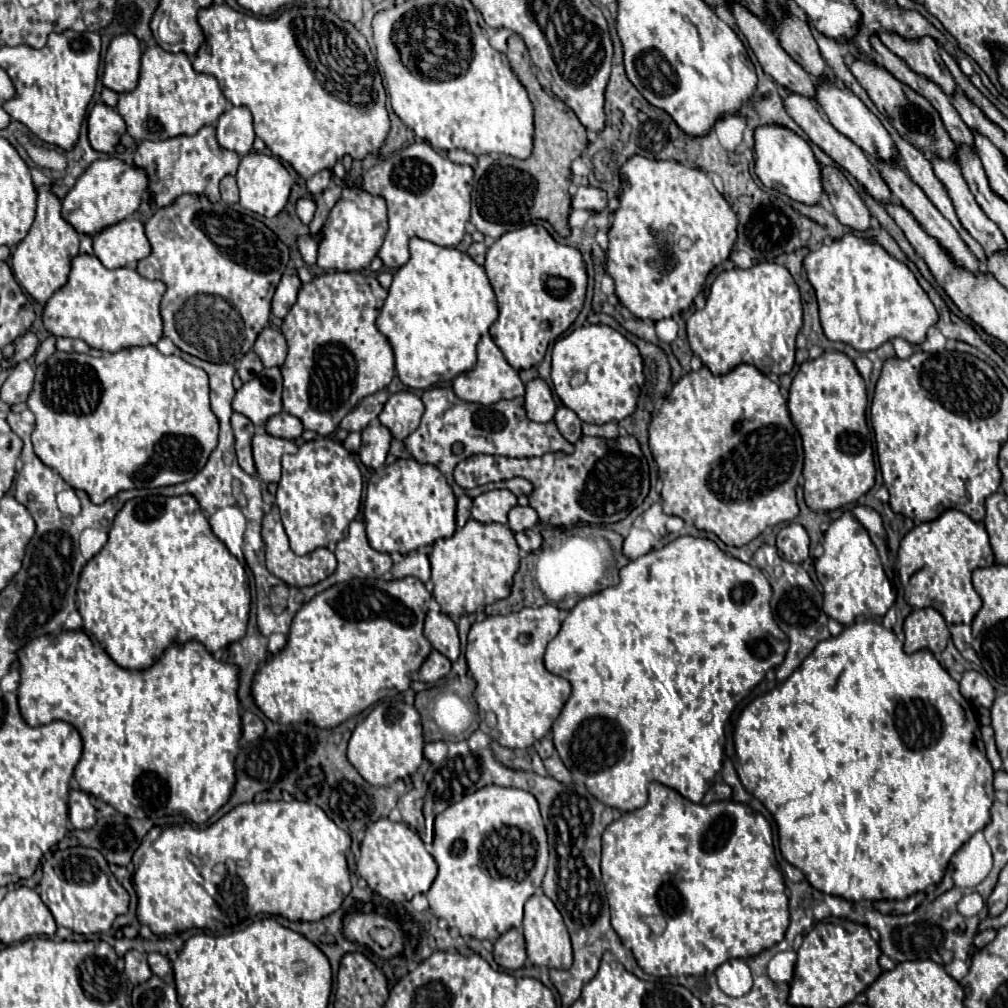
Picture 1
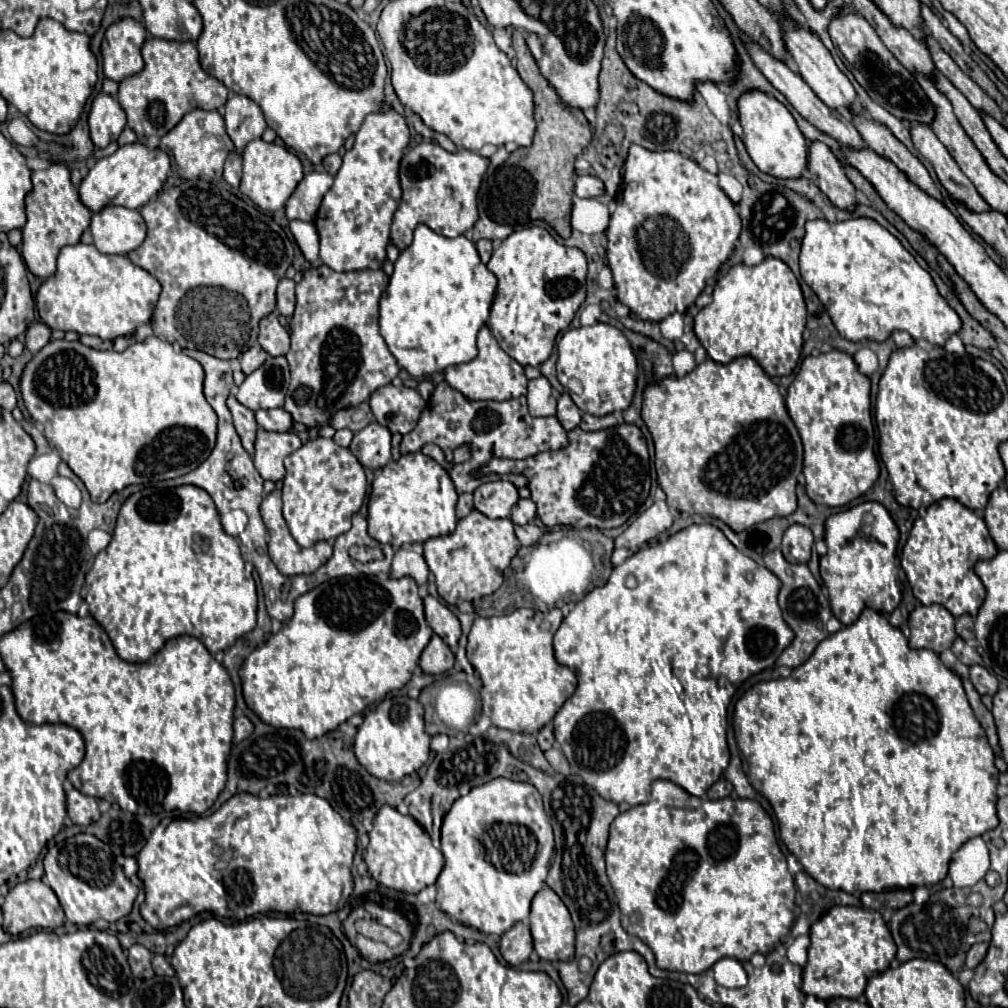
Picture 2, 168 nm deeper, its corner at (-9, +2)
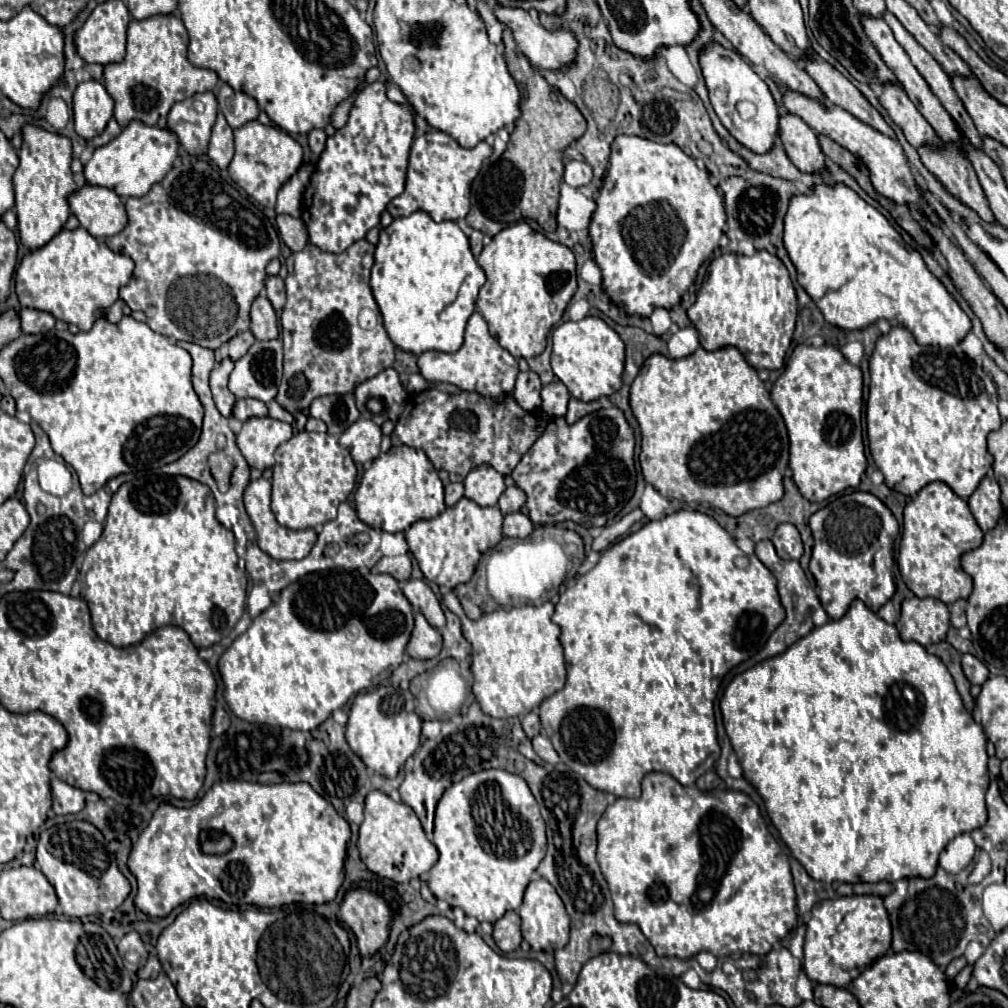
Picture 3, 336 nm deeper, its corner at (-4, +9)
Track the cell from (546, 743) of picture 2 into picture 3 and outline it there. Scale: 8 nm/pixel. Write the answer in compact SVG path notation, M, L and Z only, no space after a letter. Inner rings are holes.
M531 711L527 713L523 719L521 719L521 725L523 725L523 731L527 733L527 737L535 737L541 733L541 721L539 721L539 713L537 711Z

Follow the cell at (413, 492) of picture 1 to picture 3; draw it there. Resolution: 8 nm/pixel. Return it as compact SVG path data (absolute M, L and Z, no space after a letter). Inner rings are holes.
M407 445L391 447L389 453L379 455L371 467L365 469L355 493L355 509L359 519L373 529L387 533L407 531L413 523L433 519L445 511L443 483L423 451Z

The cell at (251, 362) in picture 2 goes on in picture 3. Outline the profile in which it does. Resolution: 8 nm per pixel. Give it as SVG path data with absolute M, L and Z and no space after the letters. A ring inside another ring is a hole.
M245 331L243 335L237 335L235 339L231 339L231 343L227 343L229 345L229 357L231 357L231 361L241 359L249 351L249 347L253 343L255 343L255 337L251 335L251 331Z

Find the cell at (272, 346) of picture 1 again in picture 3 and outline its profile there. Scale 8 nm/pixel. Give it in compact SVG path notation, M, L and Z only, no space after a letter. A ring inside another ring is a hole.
M261 293L251 305L251 333L259 341L271 341L279 337L277 315L265 293Z

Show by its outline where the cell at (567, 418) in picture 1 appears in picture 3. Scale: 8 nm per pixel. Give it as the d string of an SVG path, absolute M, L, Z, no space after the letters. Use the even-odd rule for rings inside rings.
M553 381L549 385L543 387L541 391L541 409L549 415L549 417L565 417L567 415L567 403L571 399L567 387L563 387L563 383Z

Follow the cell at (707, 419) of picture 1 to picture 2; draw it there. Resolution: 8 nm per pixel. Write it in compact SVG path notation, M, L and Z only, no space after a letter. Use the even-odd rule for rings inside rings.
M750 356L728 364L704 360L682 378L668 376L644 386L642 420L654 440L654 466L658 484L666 492L670 510L708 514L726 522L734 532L752 528L774 516L796 510L796 484L802 472L802 440L784 406L778 386Z

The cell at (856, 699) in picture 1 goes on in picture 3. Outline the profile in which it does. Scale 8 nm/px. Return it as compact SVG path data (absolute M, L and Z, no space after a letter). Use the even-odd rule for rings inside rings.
M855 599L849 611L839 621L829 621L823 627L815 627L811 635L793 643L783 655L771 657L743 673L739 673L725 689L721 697L723 723L743 767L743 777L759 791L765 801L767 813L777 827L781 839L787 843L791 855L805 867L805 871L827 883L877 883L877 881L899 881L911 877L929 879L937 871L939 853L947 843L959 835L973 831L987 823L985 793L989 787L987 771L987 737L975 719L965 711L963 701L957 693L955 681L943 661L925 651L915 641L901 641L895 625L885 623L877 613L865 607L863 601Z

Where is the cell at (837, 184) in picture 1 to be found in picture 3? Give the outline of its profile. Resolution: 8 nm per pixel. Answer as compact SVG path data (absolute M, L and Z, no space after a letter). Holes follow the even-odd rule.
M791 113L781 115L779 139L789 159L801 173L823 175L827 171L825 155L821 151L817 133L807 123L803 123L797 115L791 115Z

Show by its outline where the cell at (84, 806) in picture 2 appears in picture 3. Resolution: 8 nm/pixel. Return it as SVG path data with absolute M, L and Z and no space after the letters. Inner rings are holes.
M55 775L51 777L51 793L53 793L53 811L57 815L79 813L85 807L85 791L67 785Z

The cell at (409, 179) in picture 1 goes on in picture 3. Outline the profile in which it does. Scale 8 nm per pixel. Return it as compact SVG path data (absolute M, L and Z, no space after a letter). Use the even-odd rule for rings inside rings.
M433 131L417 137L409 153L405 191L389 201L387 211L393 215L393 219L411 215L415 211L429 213L437 223L465 219L469 213L471 183L479 173L483 159L487 159L491 153L493 149L485 141L481 141L473 149L465 149L443 131Z

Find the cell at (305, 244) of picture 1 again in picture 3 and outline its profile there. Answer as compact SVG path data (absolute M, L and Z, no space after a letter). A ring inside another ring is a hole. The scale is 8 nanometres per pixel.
M277 215L277 227L281 239L291 251L303 251L303 247L309 243L309 233L301 219L291 215Z

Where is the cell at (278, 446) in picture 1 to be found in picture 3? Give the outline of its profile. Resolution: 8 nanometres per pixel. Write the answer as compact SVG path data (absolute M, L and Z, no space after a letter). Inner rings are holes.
M255 417L243 423L237 433L237 445L249 463L255 469L271 469L275 449L293 437L293 427L289 423L275 421L271 417Z

